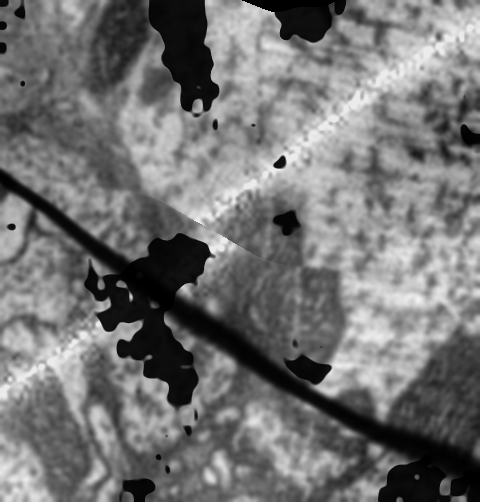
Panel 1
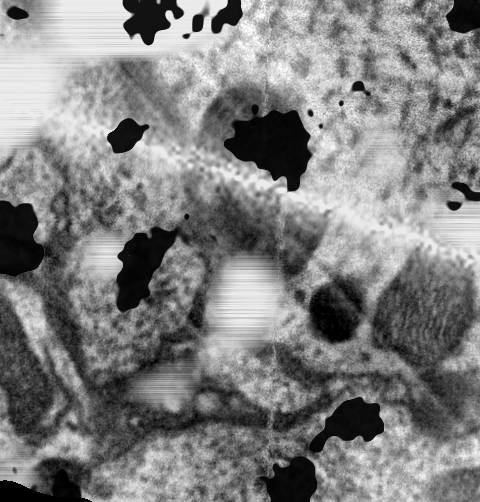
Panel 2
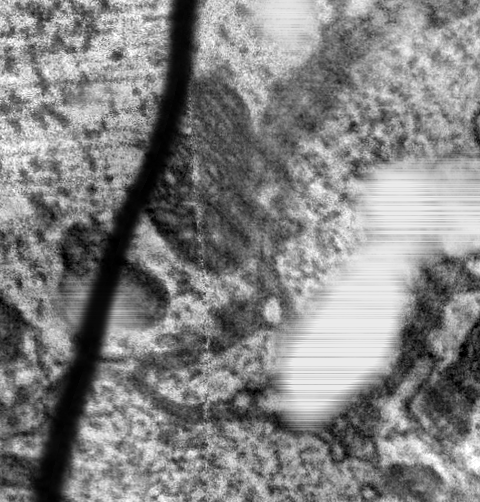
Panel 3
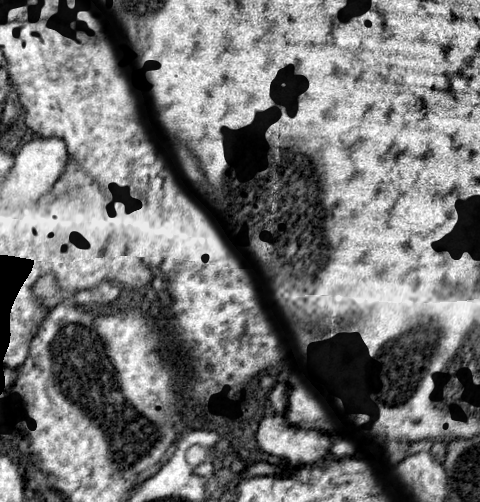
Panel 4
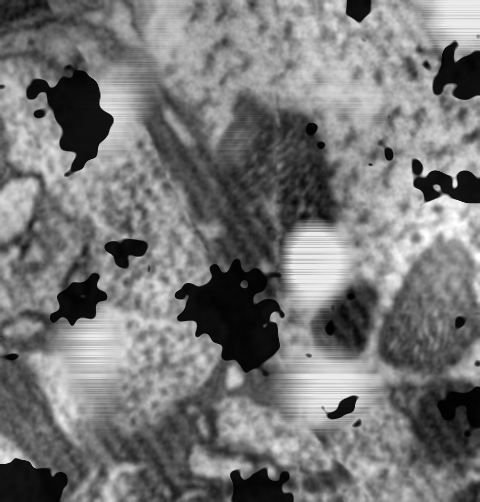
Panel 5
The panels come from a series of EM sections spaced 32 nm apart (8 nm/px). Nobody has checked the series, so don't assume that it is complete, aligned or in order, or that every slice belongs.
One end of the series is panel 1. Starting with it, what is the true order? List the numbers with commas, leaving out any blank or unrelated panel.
1, 2, 3, 5, 4

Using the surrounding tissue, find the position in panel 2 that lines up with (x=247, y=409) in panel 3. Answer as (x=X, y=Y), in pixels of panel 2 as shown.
(x=230, y=413)

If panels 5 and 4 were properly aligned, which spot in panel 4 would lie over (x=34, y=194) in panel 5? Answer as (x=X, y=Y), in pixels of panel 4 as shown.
(x=58, y=155)

